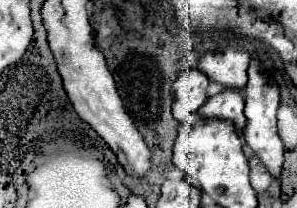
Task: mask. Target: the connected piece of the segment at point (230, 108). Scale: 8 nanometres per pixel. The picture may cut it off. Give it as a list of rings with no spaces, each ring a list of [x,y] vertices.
[[[221,91],[215,97],[209,97],[209,101],[199,109],[197,117],[203,121],[209,119],[223,119],[223,121],[231,121],[237,135],[243,133],[245,127],[245,119],[243,119],[243,97],[239,91]]]

